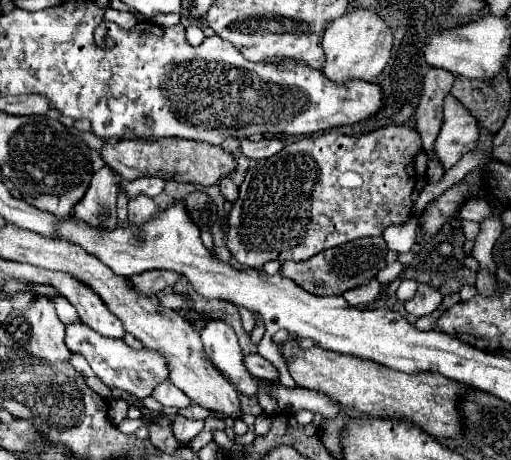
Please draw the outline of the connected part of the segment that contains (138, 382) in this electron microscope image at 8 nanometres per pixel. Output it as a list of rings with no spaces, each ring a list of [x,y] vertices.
[[[84,323],[66,326],[65,343],[72,353],[82,353],[88,359],[94,375],[102,379],[102,383],[106,383],[110,389],[114,387],[120,391],[128,391],[136,399],[148,397],[158,383],[168,379],[168,367],[164,367],[164,357],[160,357],[160,353],[152,353],[150,349],[134,351],[122,339],[102,337],[94,329],[88,329],[88,325]]]

